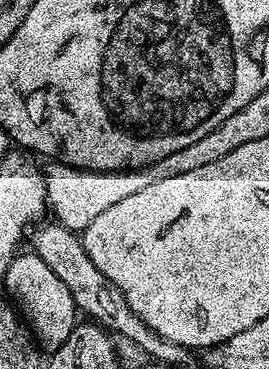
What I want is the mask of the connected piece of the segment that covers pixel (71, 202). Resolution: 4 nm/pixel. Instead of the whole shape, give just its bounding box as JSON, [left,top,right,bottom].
[44,162,156,232]

